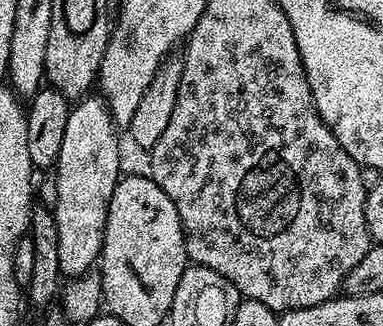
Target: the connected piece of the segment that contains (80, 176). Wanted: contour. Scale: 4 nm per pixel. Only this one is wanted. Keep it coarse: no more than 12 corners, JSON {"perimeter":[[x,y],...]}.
{"perimeter":[[77,99],[54,175],[58,262],[93,271],[120,140],[108,104]]}

